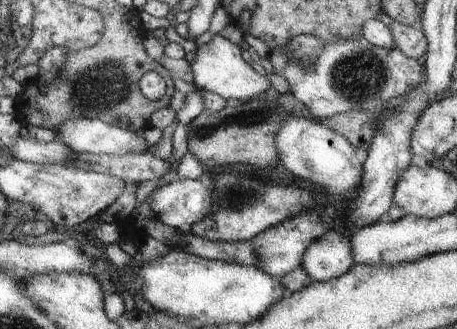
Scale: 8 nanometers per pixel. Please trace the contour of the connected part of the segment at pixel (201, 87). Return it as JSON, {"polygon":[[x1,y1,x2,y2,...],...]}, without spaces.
{"polygon":[[216,33,208,43,197,47,194,58,189,62,196,88,199,91,219,94,226,100,236,98,240,103,264,95,271,87,268,78,265,74,256,72,250,63,245,62,241,52,240,45,222,37,219,33]]}

